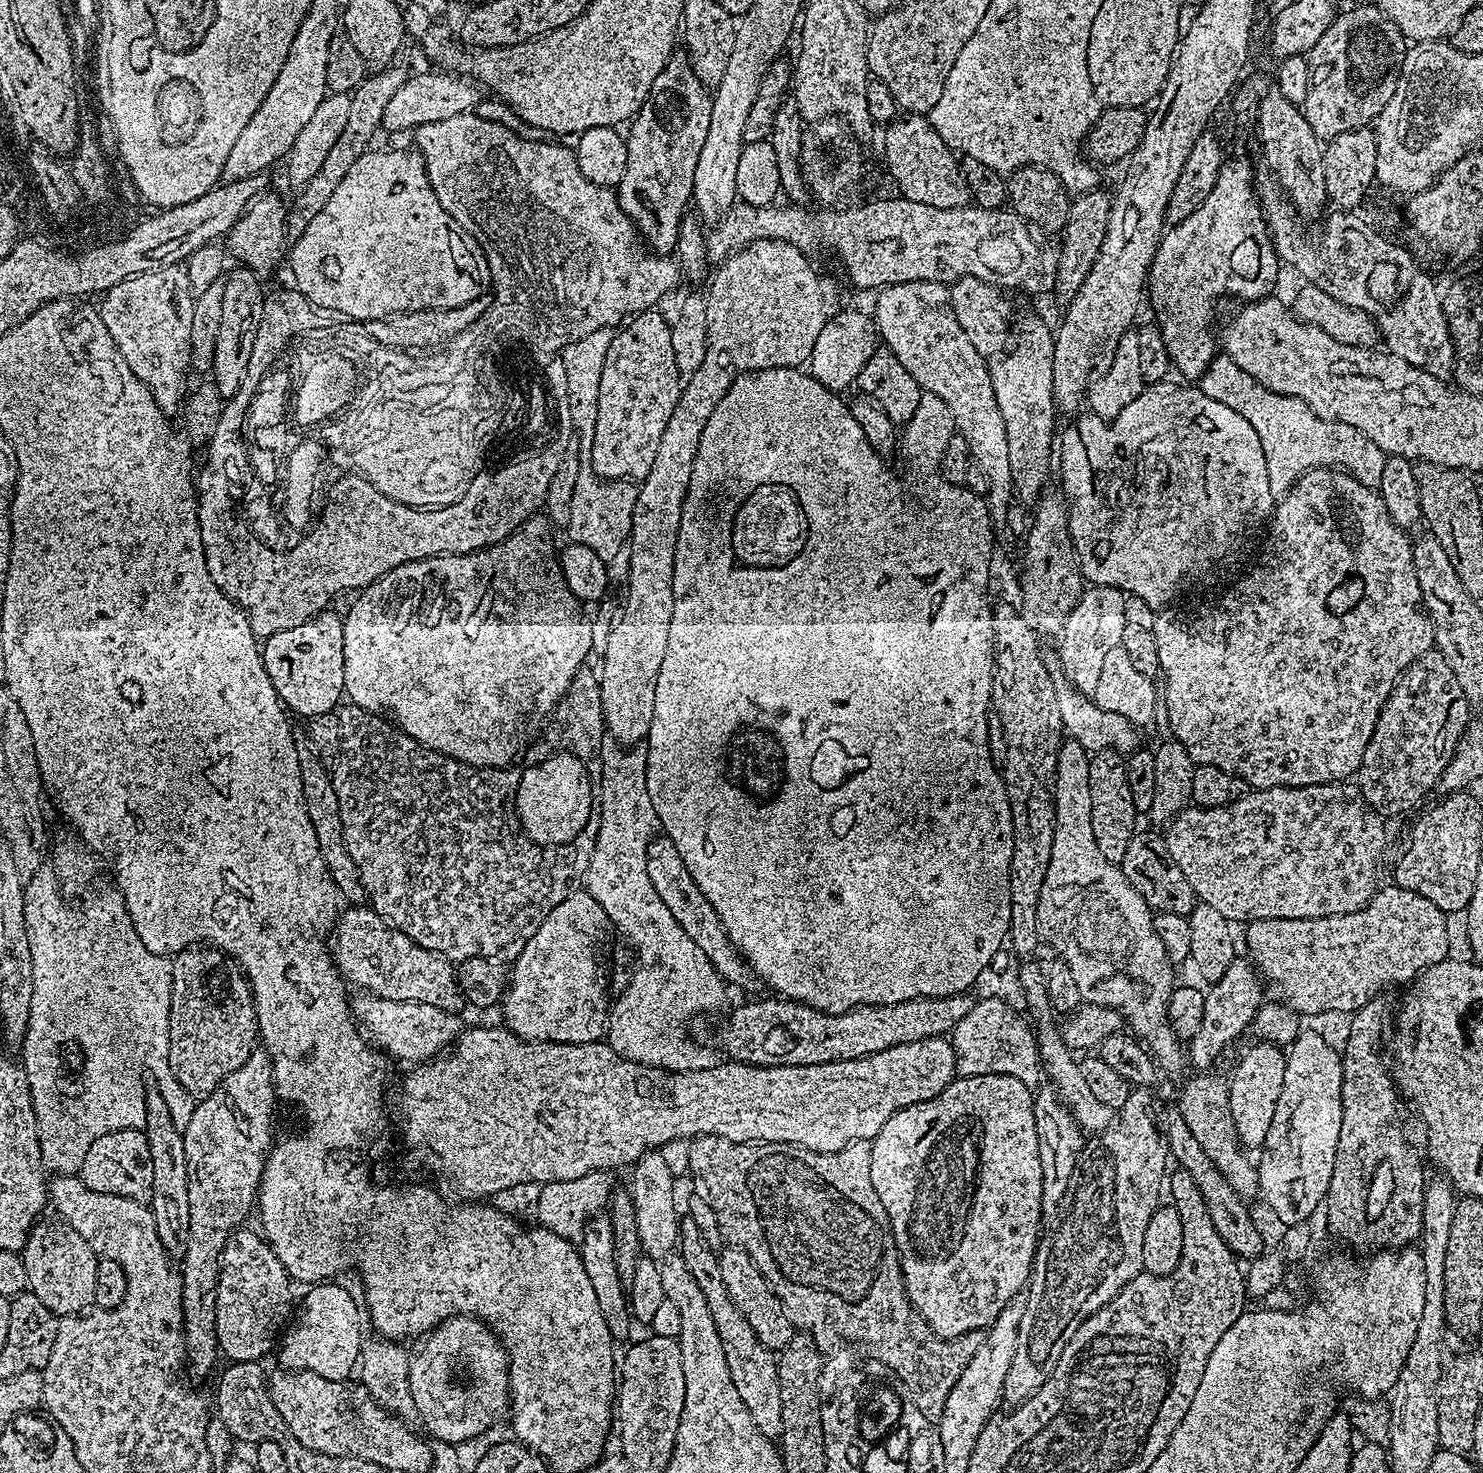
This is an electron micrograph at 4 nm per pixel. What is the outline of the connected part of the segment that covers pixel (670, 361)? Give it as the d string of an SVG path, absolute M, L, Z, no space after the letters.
M660 310L633 315L620 330L613 335L608 348L602 386L598 388L598 422L594 438L590 441L591 471L601 480L642 482L650 474L654 458L658 458L662 434L666 434L666 426L680 401L682 377L674 358L674 345L670 343L672 326L669 317L664 317Z

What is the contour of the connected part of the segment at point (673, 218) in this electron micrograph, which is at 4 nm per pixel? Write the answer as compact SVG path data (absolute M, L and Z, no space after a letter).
M674 54L668 59L662 74L654 78L648 101L630 121L630 127L627 129L629 132L626 132L626 168L618 187L618 199L620 209L628 215L639 239L647 247L649 244L653 253L668 254L676 247L676 240L680 237L680 224L692 204L694 170L698 167L698 158L702 154L702 146L706 143L706 134L710 131L711 109L712 92L701 82L698 74L694 74L691 60L687 55Z

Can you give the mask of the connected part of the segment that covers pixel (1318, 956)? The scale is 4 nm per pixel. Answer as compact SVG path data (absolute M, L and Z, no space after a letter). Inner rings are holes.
M1391 886L1385 890L1377 891L1372 901L1364 907L1361 912L1351 912L1345 916L1323 916L1322 918L1314 918L1313 920L1253 920L1247 925L1248 928L1248 946L1252 950L1250 959L1256 965L1261 977L1265 981L1273 980L1280 987L1283 999L1289 1008L1301 1017L1320 1016L1323 1012L1348 1012L1354 1014L1362 1006L1373 1003L1375 992L1383 990L1387 984L1392 984L1395 980L1405 980L1410 982L1416 978L1424 969L1438 961L1445 959L1449 955L1448 952L1448 920L1446 913L1434 906L1434 902L1430 902L1426 898L1419 896L1417 892L1411 892L1399 886Z

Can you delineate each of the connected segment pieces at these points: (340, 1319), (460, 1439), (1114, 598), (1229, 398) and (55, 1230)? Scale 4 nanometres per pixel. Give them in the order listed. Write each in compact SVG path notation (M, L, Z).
M336 1282L313 1285L297 1309L293 1322L287 1327L280 1342L280 1360L289 1371L308 1371L328 1381L347 1381L351 1370L359 1363L362 1338L362 1312L351 1294Z
M452 1316L433 1329L427 1337L428 1342L423 1346L422 1350L416 1355L411 1357L408 1364L408 1381L410 1382L411 1397L414 1399L415 1409L418 1410L420 1416L420 1424L423 1425L427 1432L440 1442L444 1442L446 1446L461 1446L460 1444L468 1442L472 1439L476 1440L484 1436L480 1428L488 1432L484 1426L486 1424L490 1428L491 1424L488 1423L488 1416L484 1416L486 1408L472 1408L470 1406L470 1391L468 1388L452 1388L451 1382L458 1369L458 1350L464 1348L464 1344L468 1344L468 1332L486 1332L490 1327L482 1323L479 1319L472 1316Z
M1105 584L1085 587L1080 601L1070 612L1062 629L1058 655L1064 666L1066 678L1078 692L1095 694L1098 690L1098 677L1102 674L1102 662L1110 650L1121 647L1126 630L1126 596L1118 588Z
M1218 354L1212 360L1200 377L1198 387L1206 398L1214 398L1214 402L1222 402L1222 406L1238 410L1238 414L1254 426L1254 434L1258 434L1258 442L1262 442L1262 454L1266 454L1273 497L1285 496L1296 485L1298 478L1302 478L1302 474L1315 468L1333 466L1348 472L1368 488L1379 489L1386 454L1374 446L1370 438L1349 424L1323 420L1310 410L1306 402L1294 396L1283 396L1260 384L1227 354Z
M37 1223L22 1249L28 1288L57 1318L87 1313L96 1303L94 1278L98 1275L96 1252L69 1224Z

